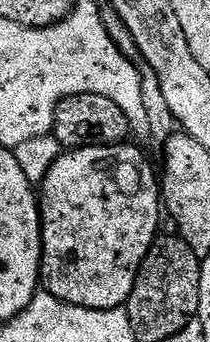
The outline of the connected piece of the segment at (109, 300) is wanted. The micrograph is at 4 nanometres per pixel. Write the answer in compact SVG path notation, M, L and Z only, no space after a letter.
M133 143L125 144L93 144L87 148L72 148L63 151L60 158L52 164L52 170L48 170L45 179L40 185L40 211L42 214L42 275L41 283L45 291L51 292L56 298L60 298L66 304L91 308L92 310L108 310L109 308L121 308L127 303L132 294L133 284L137 274L141 270L145 256L149 248L153 246L155 237L159 235L158 215L164 212L164 204L160 199L160 176L152 165L146 161L146 156L138 148L133 148Z

